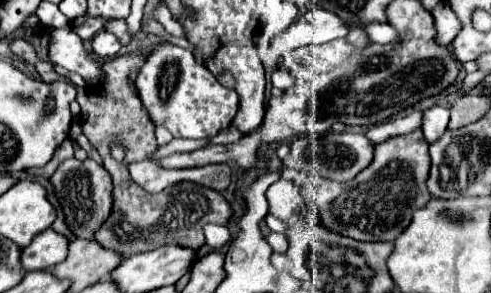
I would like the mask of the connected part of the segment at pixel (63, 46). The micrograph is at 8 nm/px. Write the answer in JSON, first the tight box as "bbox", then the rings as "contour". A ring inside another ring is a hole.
{"bbox":[48,28,103,85],"contour":[[[70,28],[54,29],[48,49],[52,63],[58,63],[68,71],[78,73],[88,85],[99,85],[103,63],[92,57],[93,55],[84,48],[83,40]]]}

